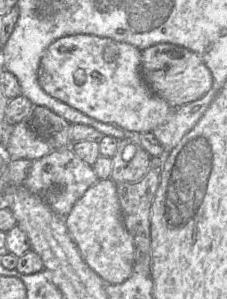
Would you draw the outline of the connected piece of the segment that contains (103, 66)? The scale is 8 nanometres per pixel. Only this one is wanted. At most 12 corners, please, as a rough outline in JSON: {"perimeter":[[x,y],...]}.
{"perimeter":[[89,34],[43,53],[43,90],[131,135],[173,109],[142,50]]}

